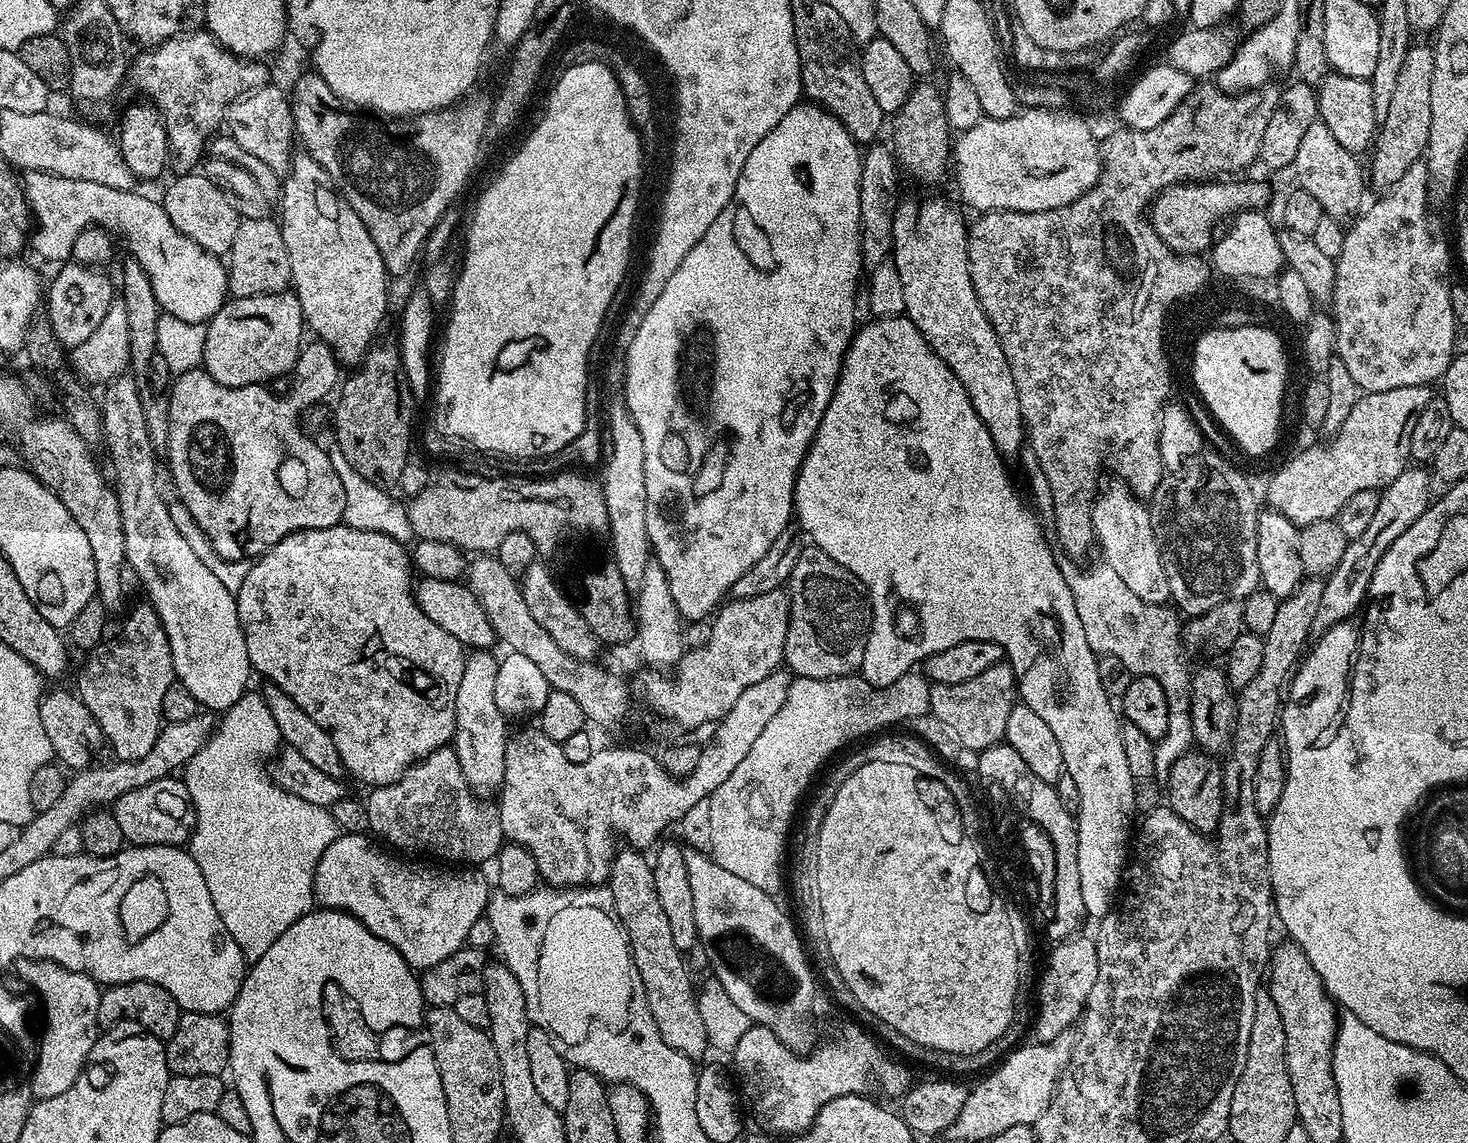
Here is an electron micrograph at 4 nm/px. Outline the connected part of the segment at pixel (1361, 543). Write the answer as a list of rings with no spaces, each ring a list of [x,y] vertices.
[[[1415,466],[1405,468],[1402,474],[1398,474],[1398,478],[1394,478],[1394,482],[1390,482],[1387,488],[1380,492],[1378,510],[1370,522],[1370,526],[1361,536],[1348,541],[1346,554],[1342,554],[1342,562],[1338,562],[1338,566],[1332,571],[1331,576],[1327,577],[1322,602],[1318,606],[1318,614],[1314,618],[1313,633],[1328,632],[1336,624],[1352,619],[1361,611],[1362,605],[1369,599],[1368,588],[1372,584],[1378,562],[1382,562],[1382,554],[1386,554],[1386,550],[1390,550],[1390,546],[1394,546],[1398,537],[1406,534],[1406,530],[1410,530],[1410,526],[1414,526],[1414,522],[1418,522],[1418,518],[1422,518],[1428,505],[1433,503],[1433,477],[1430,475],[1429,469],[1425,468],[1415,468]]]

